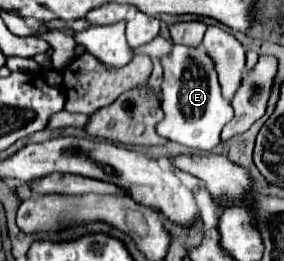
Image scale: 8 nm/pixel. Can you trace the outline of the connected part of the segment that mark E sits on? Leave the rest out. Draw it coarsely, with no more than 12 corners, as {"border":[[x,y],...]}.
{"border":[[172,44],[156,132],[220,144],[234,110],[204,46]]}

